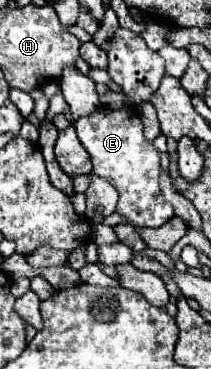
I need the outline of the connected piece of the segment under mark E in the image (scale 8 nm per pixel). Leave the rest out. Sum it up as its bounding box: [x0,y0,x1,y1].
[75,107,173,227]

